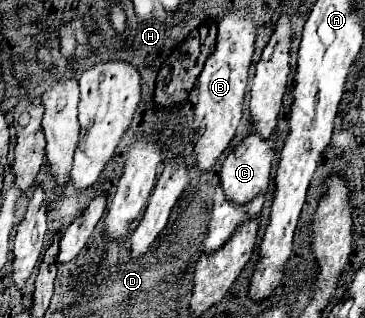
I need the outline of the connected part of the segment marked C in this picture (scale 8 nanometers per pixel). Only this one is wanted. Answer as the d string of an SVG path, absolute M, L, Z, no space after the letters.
M249 135L237 147L233 147L233 151L225 157L219 173L225 197L237 205L243 205L251 201L257 193L265 191L269 185L269 175L275 155L277 155L277 135L269 137L269 141L261 141L261 137L257 135Z

